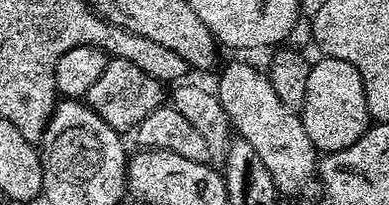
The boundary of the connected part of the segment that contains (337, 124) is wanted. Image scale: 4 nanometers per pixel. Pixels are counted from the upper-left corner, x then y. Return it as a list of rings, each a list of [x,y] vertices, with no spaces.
[[[322,56],[310,65],[308,94],[304,94],[304,106],[300,109],[304,130],[312,138],[319,153],[335,152],[352,146],[362,137],[372,123],[368,102],[364,94],[364,82],[360,70],[352,62],[344,62],[335,56]]]

